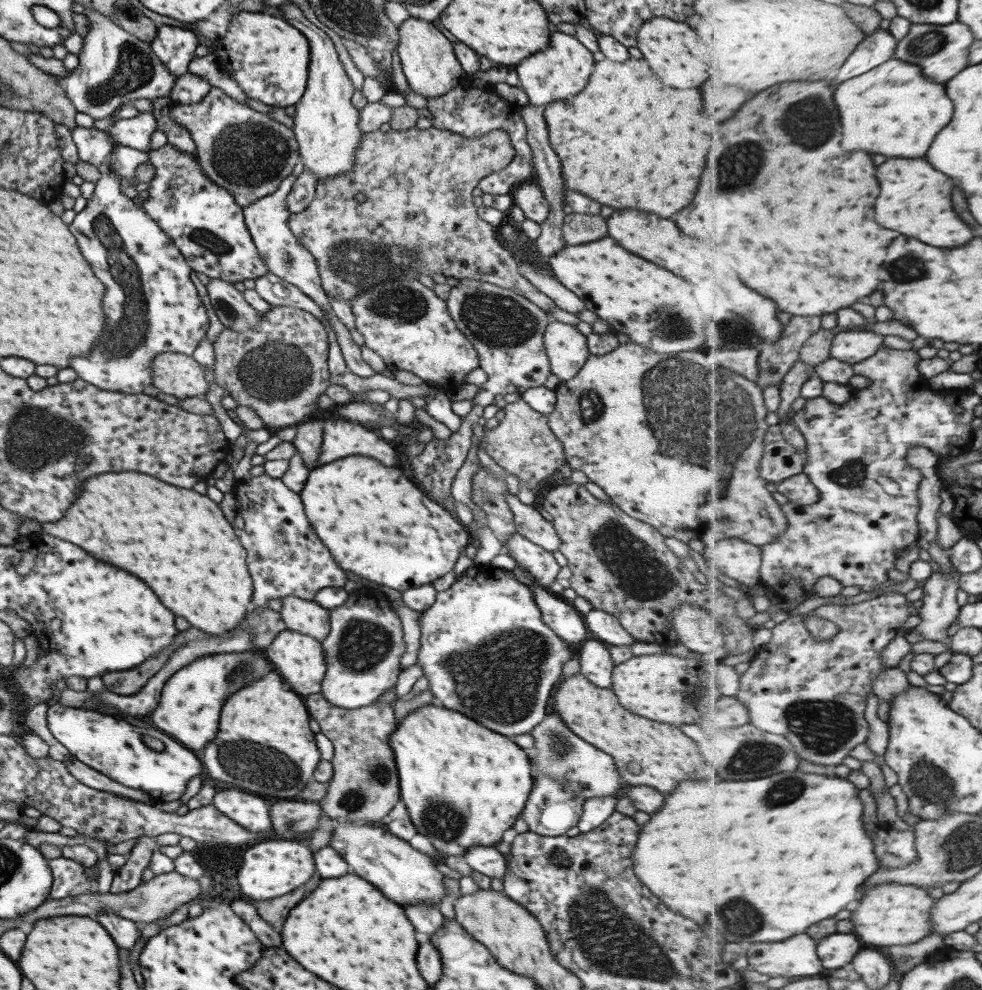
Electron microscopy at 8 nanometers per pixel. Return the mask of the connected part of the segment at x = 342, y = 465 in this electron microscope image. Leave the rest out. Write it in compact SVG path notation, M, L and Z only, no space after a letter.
M347 456L347 458L333 460L333 462L329 462L329 464L323 464L323 466L317 466L311 469L298 495L313 533L315 533L317 539L333 556L335 563L343 570L349 570L349 572L356 574L360 578L365 578L365 580L369 582L375 582L376 585L381 584L381 586L385 586L386 588L393 588L393 590L399 592L412 587L427 584L432 585L436 578L452 572L453 564L455 564L459 558L461 548L469 542L470 530L466 529L462 524L457 524L456 517L453 513L445 510L440 504L437 504L436 501L433 501L418 486L411 484L399 470L395 470L395 468L385 468L385 466L381 466L377 460L371 460L371 458L365 458L365 456Z

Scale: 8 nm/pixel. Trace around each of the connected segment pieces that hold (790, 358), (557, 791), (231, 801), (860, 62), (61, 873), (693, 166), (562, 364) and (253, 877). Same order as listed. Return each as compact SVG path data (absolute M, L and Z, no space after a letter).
M795 316L784 327L782 337L777 342L762 344L760 353L760 375L755 382L761 387L780 385L785 375L800 359L804 342L821 328L819 316Z
M537 775L533 778L529 797L527 797L519 816L527 824L528 831L541 836L561 836L569 828L573 828L581 814L584 800L579 794L573 796L571 793L571 791L562 789L562 782L559 779L543 775Z
M223 789L216 792L211 804L222 815L249 832L265 832L271 826L265 800L243 794L241 790Z
M879 29L870 35L867 34L864 43L845 62L845 68L841 68L841 72L837 72L837 78L833 80L834 85L837 86L849 78L861 76L861 74L881 66L883 62L895 57L897 48L898 41L889 30Z
M59 856L48 860L48 867L52 876L51 899L77 896L94 887L94 883L84 875L81 864L74 860Z
M627 58L621 64L601 60L593 66L589 82L577 96L547 104L543 110L543 118L547 124L549 144L561 160L561 176L565 188L585 194L603 206L647 210L661 218L669 218L671 214L687 206L693 198L701 168L705 164L703 162L705 150L701 148L705 142L701 140L699 134L691 130L689 132L671 130L671 136L675 134L673 144L671 138L667 138L669 134L665 136L653 134L649 124L649 114L651 114L649 104L655 106L655 100L663 96L663 92L667 94L667 88L657 80L657 76L651 74L645 60Z
M552 319L543 331L542 343L550 364L550 372L559 381L575 376L589 356L586 338L575 327Z
M283 838L267 839L267 842L255 844L249 850L245 850L241 872L237 872L237 884L247 898L267 900L283 896L293 888L305 884L311 878L313 870L313 858L307 846Z

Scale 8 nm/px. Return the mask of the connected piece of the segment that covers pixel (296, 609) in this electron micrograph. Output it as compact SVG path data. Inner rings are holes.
M295 596L281 598L279 614L287 630L323 640L329 632L328 609L321 608L313 600L301 600Z

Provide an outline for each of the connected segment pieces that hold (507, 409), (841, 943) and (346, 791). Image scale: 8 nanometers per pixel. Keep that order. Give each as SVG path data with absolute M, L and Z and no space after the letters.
M523 399L507 403L502 410L503 419L490 431L484 429L484 437L479 445L507 474L514 474L518 478L519 486L527 486L533 494L543 493L545 490L541 487L545 480L559 472L561 464L566 464L561 443L551 432L548 418L533 410Z
M831 934L819 942L819 956L825 968L843 968L853 962L861 946L855 934Z
M321 694L305 696L309 716L319 724L320 733L332 742L332 777L326 782L325 797L318 801L323 814L329 818L379 822L400 800L397 769L388 745L388 736L398 723L392 704L375 701L364 707L346 709L329 704Z

